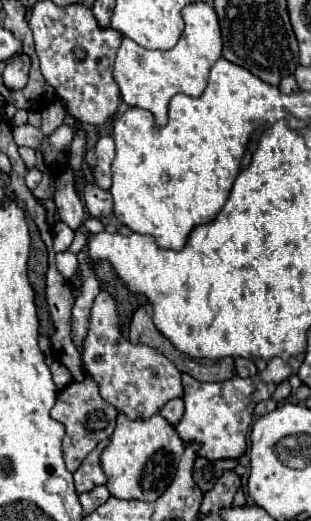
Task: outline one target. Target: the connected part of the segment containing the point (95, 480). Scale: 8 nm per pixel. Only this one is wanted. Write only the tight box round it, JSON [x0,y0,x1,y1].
[75,441,107,493]

